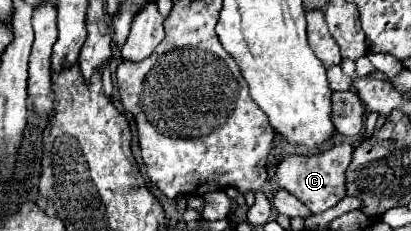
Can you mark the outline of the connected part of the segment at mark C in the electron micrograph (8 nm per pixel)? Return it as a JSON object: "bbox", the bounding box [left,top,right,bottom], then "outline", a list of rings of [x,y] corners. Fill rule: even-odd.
{"bbox":[277,144,353,214],"outline":[[[339,144],[331,150],[325,150],[315,156],[285,156],[277,164],[277,184],[297,196],[309,210],[311,214],[321,214],[327,208],[333,208],[339,200],[347,196],[345,190],[345,172],[351,164],[351,154],[353,146],[351,144]]]}

